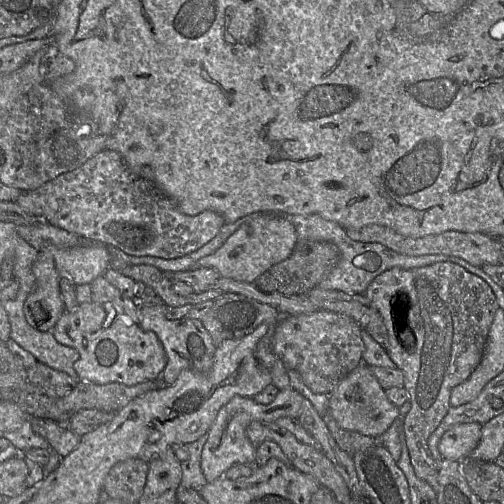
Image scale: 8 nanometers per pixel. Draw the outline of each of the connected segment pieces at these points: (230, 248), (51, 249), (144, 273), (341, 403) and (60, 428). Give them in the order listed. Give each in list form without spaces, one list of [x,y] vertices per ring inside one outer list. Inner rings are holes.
[[[266,213],[241,225],[213,254],[201,258],[198,268],[212,268],[221,277],[252,283],[275,264],[287,259],[296,248],[294,225],[284,216]]]
[[[90,242],[70,248],[48,245],[41,248],[32,265],[35,285],[23,305],[26,321],[40,331],[52,331],[64,310],[59,281],[62,277],[70,279],[76,286],[90,284],[111,266],[108,247],[100,242]]]
[[[129,265],[123,268],[121,273],[135,282],[150,286],[168,307],[194,305],[206,300],[215,300],[225,293],[219,289],[209,289],[200,293],[193,292],[187,296],[178,295],[172,290],[171,279],[160,269],[151,265]]]
[[[360,364],[351,371],[329,394],[328,412],[343,429],[379,438],[400,415],[399,407],[387,397],[370,366]]]
[[[31,416],[30,422],[35,433],[46,438],[49,448],[61,458],[74,450],[80,437],[73,433],[66,425],[59,424],[53,419]]]

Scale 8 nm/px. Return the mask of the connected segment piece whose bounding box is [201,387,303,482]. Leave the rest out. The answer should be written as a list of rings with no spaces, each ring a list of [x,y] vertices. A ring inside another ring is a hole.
[[[292,387],[278,391],[270,404],[258,404],[252,398],[234,396],[223,405],[207,434],[208,438],[201,452],[201,470],[207,482],[221,478],[223,473],[236,464],[254,465],[256,448],[246,436],[246,428],[252,421],[274,423],[278,418],[297,418],[300,414],[303,396]]]

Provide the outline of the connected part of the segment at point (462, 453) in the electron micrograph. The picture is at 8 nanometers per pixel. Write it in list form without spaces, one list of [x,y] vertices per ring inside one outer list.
[[[475,422],[453,426],[441,438],[439,450],[445,459],[465,461],[481,438],[482,425]]]

